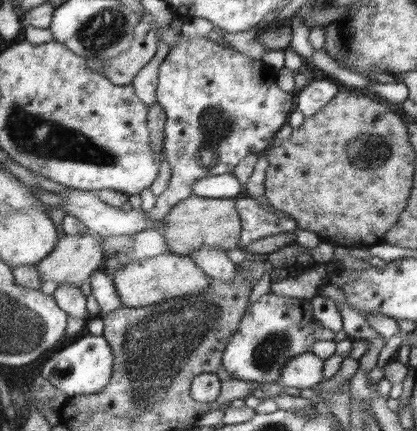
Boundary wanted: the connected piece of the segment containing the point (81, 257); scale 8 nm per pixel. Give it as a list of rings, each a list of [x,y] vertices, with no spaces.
[[[89,231],[60,237],[48,257],[35,265],[41,281],[52,281],[58,287],[70,283],[82,286],[86,279],[105,263],[102,237]]]

